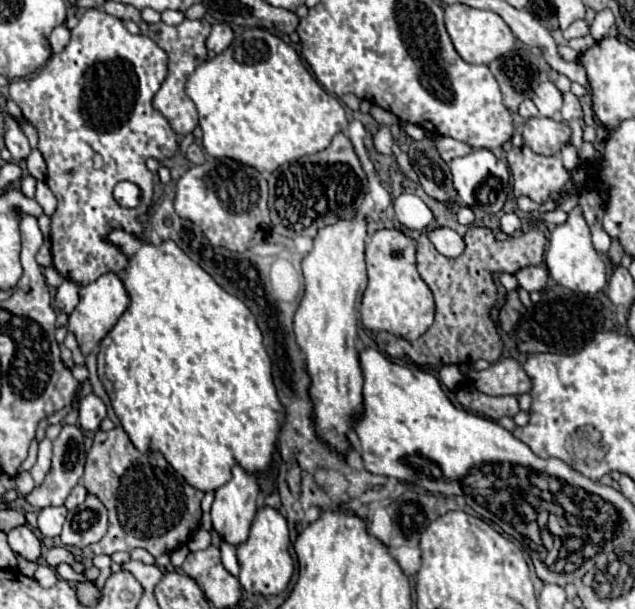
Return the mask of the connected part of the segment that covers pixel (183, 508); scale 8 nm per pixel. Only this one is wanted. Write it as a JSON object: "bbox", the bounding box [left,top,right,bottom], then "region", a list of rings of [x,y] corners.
{"bbox":[82,428,204,558],"region":[[[124,428],[96,432],[82,482],[90,494],[96,494],[104,502],[110,516],[106,536],[100,542],[82,548],[84,558],[130,552],[134,548],[144,548],[158,558],[170,554],[180,544],[186,544],[190,534],[200,526],[200,500],[204,498],[204,492],[190,486],[160,452],[138,452]]]}

